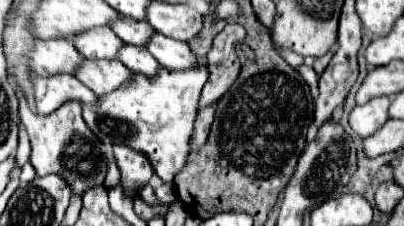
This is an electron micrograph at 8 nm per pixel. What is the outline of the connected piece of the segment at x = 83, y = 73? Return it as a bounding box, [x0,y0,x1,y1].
[75,60,133,96]

